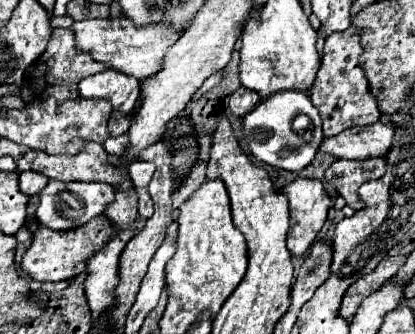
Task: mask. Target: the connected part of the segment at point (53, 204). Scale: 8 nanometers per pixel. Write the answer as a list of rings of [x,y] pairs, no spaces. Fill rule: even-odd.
[[[49,180],[45,190],[39,194],[39,200],[41,200],[37,208],[39,222],[55,232],[65,232],[87,224],[95,216],[101,216],[107,210],[107,204],[115,200],[115,190],[103,182],[67,182],[65,184],[59,180]]]

